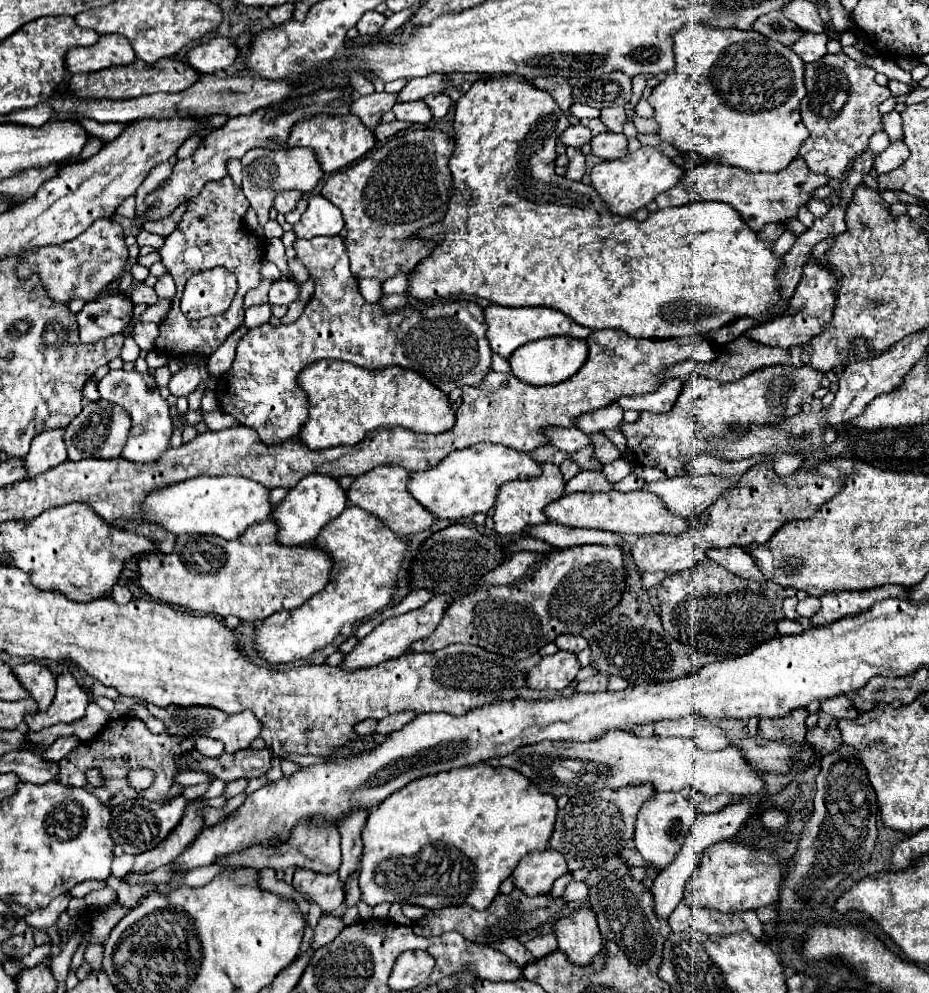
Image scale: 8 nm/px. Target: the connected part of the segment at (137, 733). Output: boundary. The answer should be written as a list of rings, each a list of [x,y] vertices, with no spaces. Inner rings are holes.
[[[122,715],[118,719],[112,719],[106,723],[106,727],[90,741],[82,741],[72,753],[68,753],[60,763],[60,771],[58,771],[58,783],[64,785],[72,785],[72,787],[82,787],[88,793],[94,793],[94,797],[104,803],[104,805],[120,805],[124,799],[136,799],[136,797],[146,797],[148,801],[156,801],[156,803],[164,803],[176,795],[182,795],[182,785],[178,785],[174,781],[174,777],[180,773],[176,769],[176,761],[180,761],[180,757],[184,757],[184,753],[190,753],[194,749],[194,741],[188,737],[178,737],[178,735],[170,735],[170,733],[160,733],[154,735],[140,719],[132,717],[132,715]],[[124,753],[128,753],[128,767],[148,767],[156,773],[156,781],[152,787],[140,791],[140,793],[128,793],[128,783],[126,783],[126,773],[128,767],[118,767],[118,757],[122,757]],[[88,767],[98,767],[104,777],[106,783],[104,787],[92,787],[86,781],[84,771]]]

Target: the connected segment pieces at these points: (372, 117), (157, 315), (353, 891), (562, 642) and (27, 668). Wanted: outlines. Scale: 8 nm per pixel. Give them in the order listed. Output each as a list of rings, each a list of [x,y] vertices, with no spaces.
[[[386,91],[360,97],[360,99],[356,99],[352,103],[352,111],[350,113],[358,115],[366,127],[374,129],[378,125],[380,117],[394,107],[396,97],[398,97],[398,93],[386,93]]]
[[[160,299],[154,307],[148,307],[138,321],[154,321],[154,323],[160,323],[168,315],[168,309],[170,309],[170,299]]]
[[[358,873],[350,877],[348,891],[346,891],[346,905],[356,905],[360,901],[360,889],[358,889]]]
[[[560,635],[554,643],[558,645],[558,649],[562,649],[562,651],[570,651],[570,653],[580,653],[582,649],[588,647],[586,639],[580,637],[580,635]]]
[[[22,663],[16,665],[14,675],[18,681],[32,693],[32,697],[38,701],[38,709],[44,711],[48,705],[52,705],[56,695],[56,675],[52,675],[46,667],[38,663]]]

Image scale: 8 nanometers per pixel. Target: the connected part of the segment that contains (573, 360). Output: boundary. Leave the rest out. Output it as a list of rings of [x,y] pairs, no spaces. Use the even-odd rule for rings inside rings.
[[[550,337],[544,341],[528,343],[524,345],[524,349],[516,349],[516,353],[512,353],[508,361],[510,361],[512,373],[520,381],[540,387],[540,385],[556,385],[570,379],[584,365],[586,355],[588,355],[586,341],[572,339],[572,337]]]

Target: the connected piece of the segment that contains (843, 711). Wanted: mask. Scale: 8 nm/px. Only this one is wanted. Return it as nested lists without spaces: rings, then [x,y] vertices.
[[[840,695],[840,697],[832,697],[828,701],[822,701],[820,705],[820,719],[818,719],[818,727],[830,727],[832,723],[840,721],[840,719],[856,719],[858,713],[852,707],[852,703],[848,701],[848,697]]]

